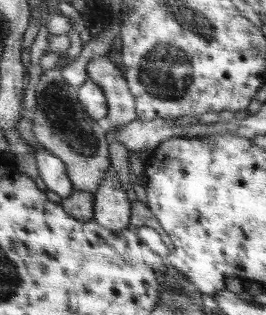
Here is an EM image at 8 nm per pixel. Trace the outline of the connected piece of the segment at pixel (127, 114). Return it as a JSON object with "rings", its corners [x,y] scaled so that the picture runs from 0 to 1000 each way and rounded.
{"rings":[[[353,175],[331,203],[335,248],[383,286],[402,311],[402,375],[421,419],[455,410],[459,397],[504,384],[504,302],[481,292],[474,254],[451,219],[436,216],[429,190],[406,190],[402,178]]]}

